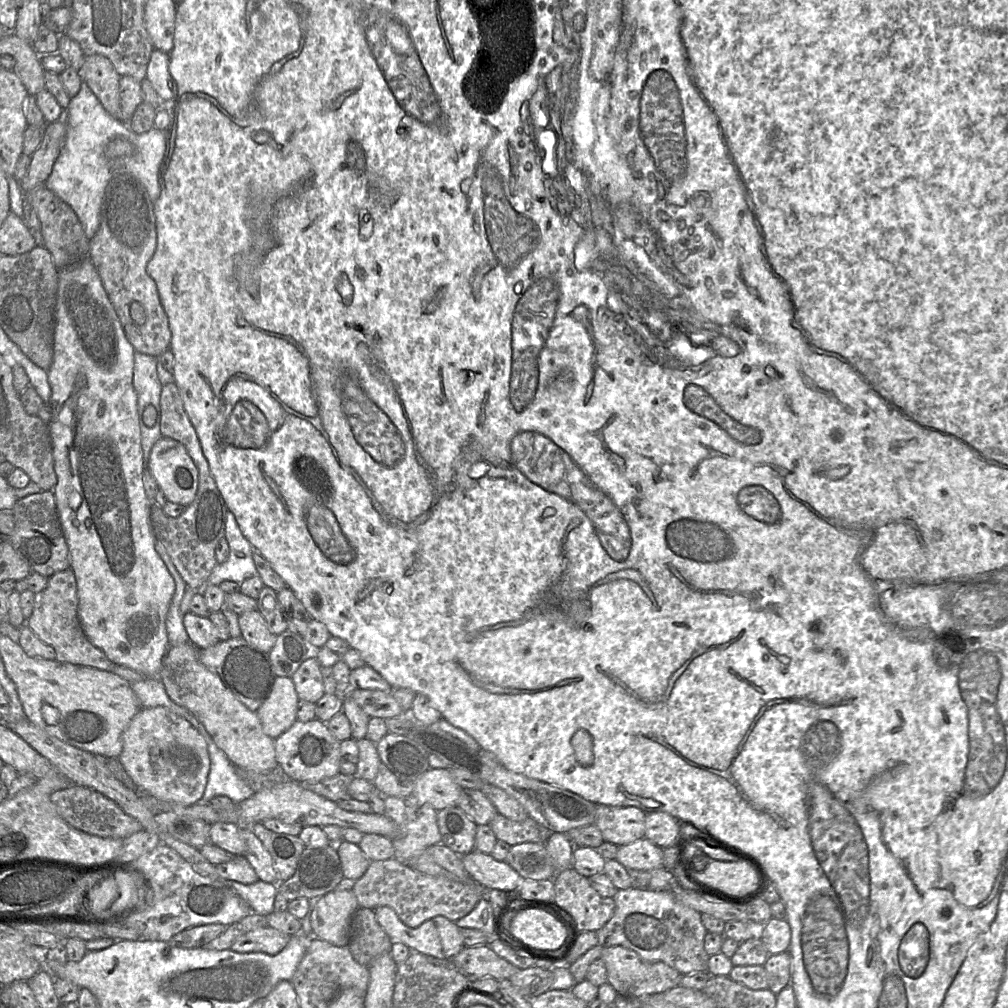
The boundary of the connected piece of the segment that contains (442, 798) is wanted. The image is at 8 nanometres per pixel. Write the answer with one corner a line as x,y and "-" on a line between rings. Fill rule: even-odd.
430,768
414,782
412,795
423,803
439,811
457,806
463,790
452,778
446,768

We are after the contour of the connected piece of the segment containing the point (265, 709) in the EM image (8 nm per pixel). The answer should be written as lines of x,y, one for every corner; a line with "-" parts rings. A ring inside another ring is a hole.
275,676
269,696
256,710
263,732
276,739
297,720
299,697
291,677

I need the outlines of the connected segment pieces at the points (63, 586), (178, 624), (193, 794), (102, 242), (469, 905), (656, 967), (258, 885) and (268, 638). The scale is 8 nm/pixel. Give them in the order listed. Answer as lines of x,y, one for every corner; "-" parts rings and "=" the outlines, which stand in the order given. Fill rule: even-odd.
71,568
48,577
46,587
41,592
35,594
34,609
29,619
27,619
26,624
42,642
54,648
56,653
55,659
57,661
93,667
104,671
111,671
112,665
118,665
111,662
102,650
94,646
82,630
78,616
76,579
=
160,541
155,542
155,550
166,565
175,582
175,591
171,599
165,624
169,646
181,645
189,642
189,636
183,625
180,604
186,592
187,585
174,566
170,556
=
163,706
143,707
126,727
122,739
123,748
118,759
135,786
143,793
162,801
183,805
197,803
202,798
210,769
210,758
204,738
186,719
=
135,176
112,177
105,190
98,230
90,240
90,260
102,280
128,341
135,351
158,358
170,347
171,331
156,283
147,273
147,263
157,246
154,204
=
395,858
370,861
366,872
352,885
352,891
360,908
374,910
379,906
388,906
410,928
416,928
436,916
443,916
456,922
475,908
487,890
492,889
487,889
476,881
463,883
443,876
421,873
407,864
401,864
=
623,946
604,947
600,959
605,963
608,983
613,986
618,995
624,997
644,997
665,992
680,986
683,977
666,963
645,961
635,951
=
258,880
253,884
227,881
237,894
251,907
253,913
267,916
274,911
277,884
=
258,610
248,611
238,616
241,637
252,647
269,653
275,644
277,635
267,627
264,617

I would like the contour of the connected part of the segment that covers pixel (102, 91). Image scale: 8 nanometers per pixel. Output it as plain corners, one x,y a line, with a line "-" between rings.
99,54
85,56
78,73
105,110
113,118
119,120
121,118
119,99
121,76
110,60

